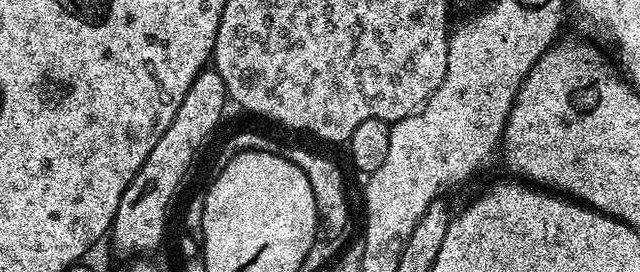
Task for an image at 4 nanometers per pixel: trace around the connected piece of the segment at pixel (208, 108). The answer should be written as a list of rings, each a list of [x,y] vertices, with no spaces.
[[[214,67],[203,69],[193,79],[185,99],[181,99],[181,107],[177,107],[177,115],[173,123],[169,123],[169,131],[157,139],[157,147],[149,151],[149,159],[137,171],[133,183],[121,195],[121,207],[117,207],[115,222],[111,224],[110,240],[115,240],[119,249],[135,255],[151,255],[163,241],[163,232],[167,229],[167,208],[195,157],[195,152],[203,145],[203,140],[214,131],[223,117],[223,108],[229,105],[227,88],[217,75]]]

